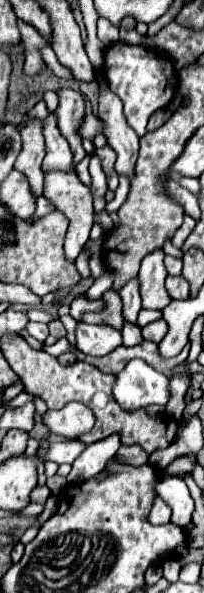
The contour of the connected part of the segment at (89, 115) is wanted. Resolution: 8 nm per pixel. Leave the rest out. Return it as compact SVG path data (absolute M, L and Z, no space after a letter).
M88 105L88 111L86 111L86 119L84 119L82 127L80 127L80 133L82 133L86 139L94 139L98 133L104 133L104 123L100 121L98 115L92 113L90 105Z

